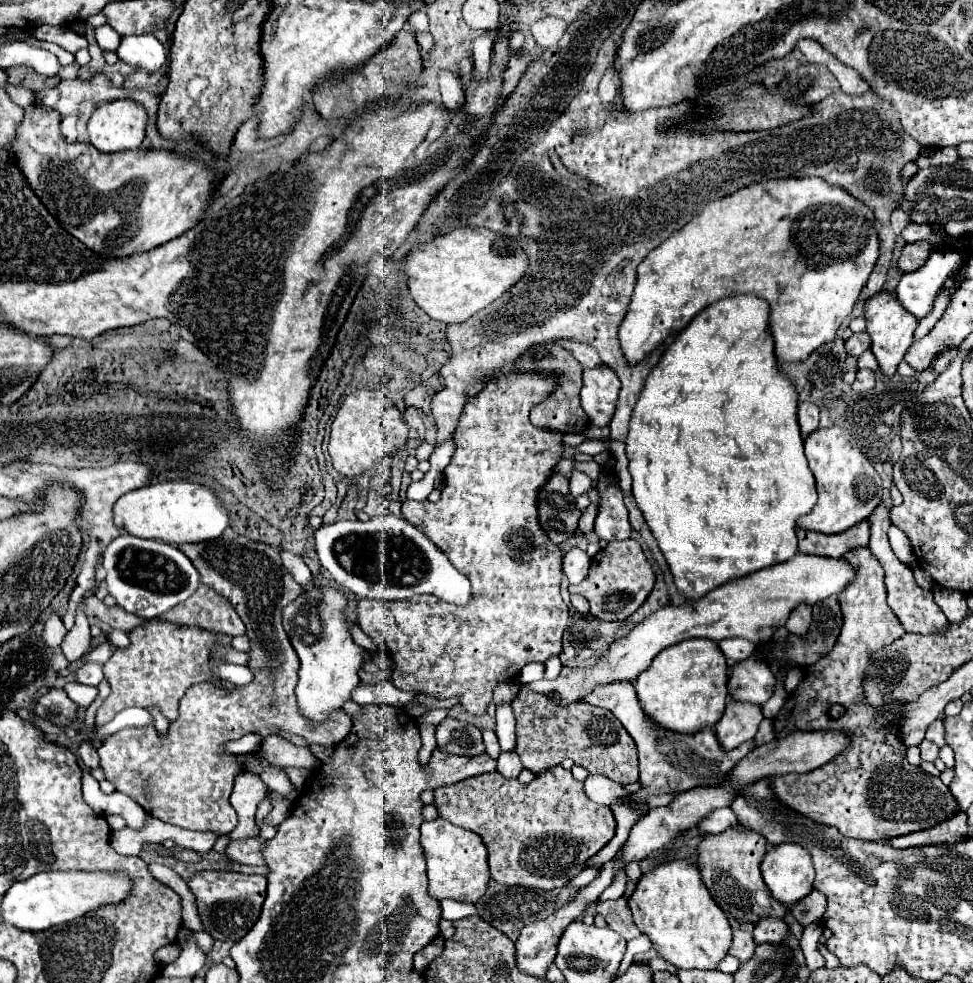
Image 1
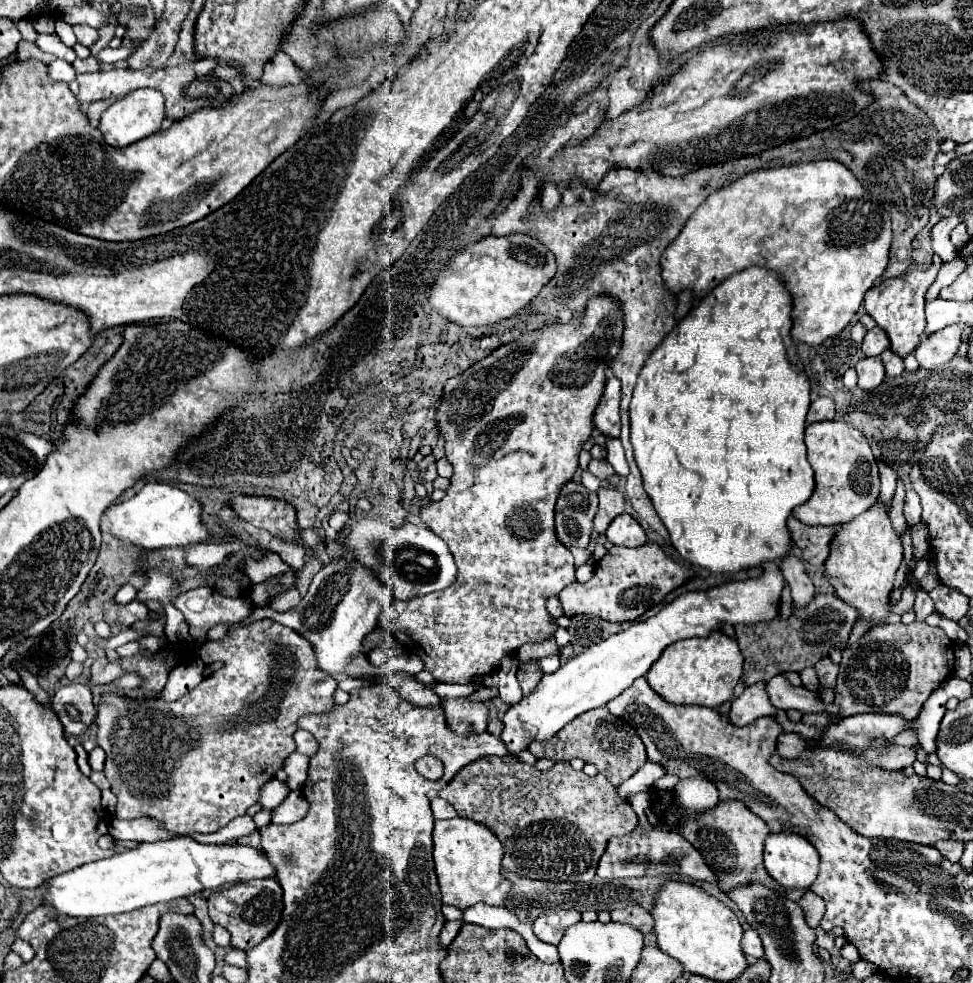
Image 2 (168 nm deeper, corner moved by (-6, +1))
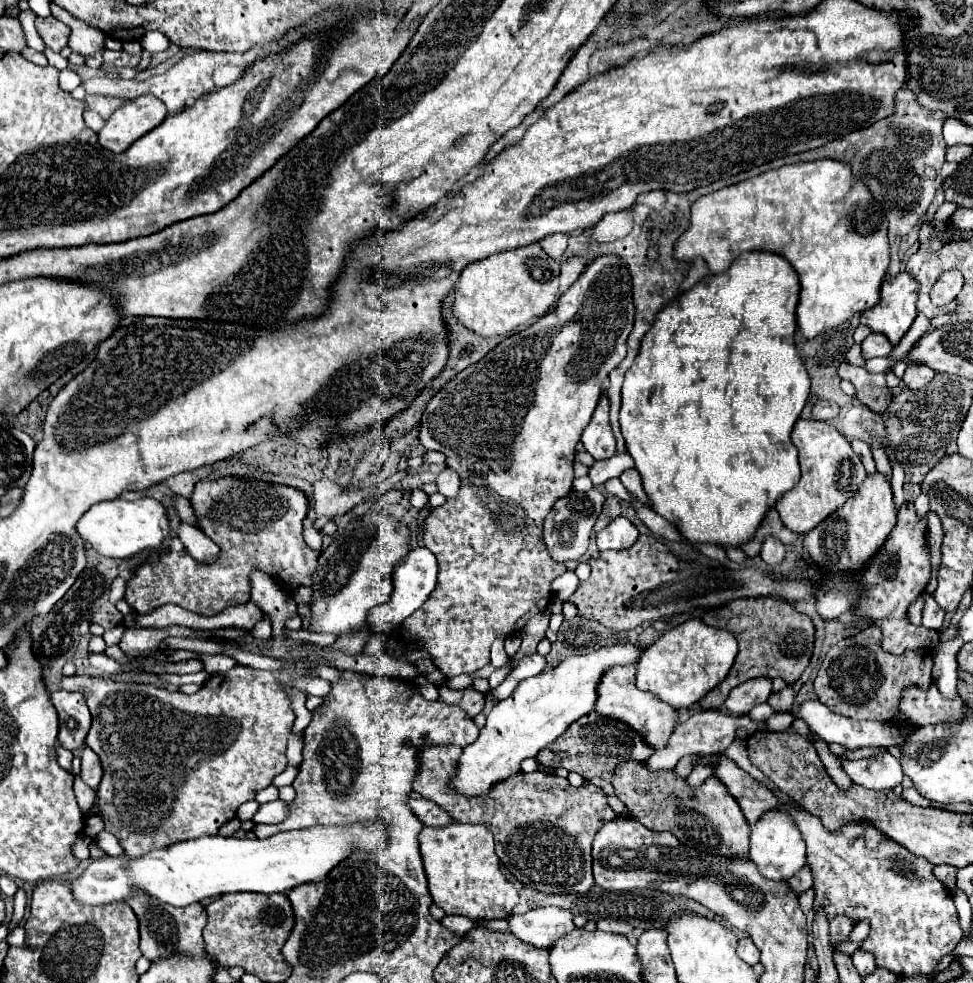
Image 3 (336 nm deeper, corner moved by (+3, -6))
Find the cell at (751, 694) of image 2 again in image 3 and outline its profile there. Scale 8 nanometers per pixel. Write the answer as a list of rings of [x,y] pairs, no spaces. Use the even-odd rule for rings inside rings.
[[[757,677],[757,679],[749,679],[741,685],[737,685],[727,701],[725,701],[725,707],[731,711],[731,713],[737,713],[737,715],[745,715],[751,707],[759,705],[759,703],[765,703],[771,695],[771,679],[769,677]]]

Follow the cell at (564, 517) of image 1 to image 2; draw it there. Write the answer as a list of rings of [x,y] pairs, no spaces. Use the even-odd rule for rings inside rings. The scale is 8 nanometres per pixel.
[[[570,480],[556,502],[556,536],[566,546],[588,548],[592,518],[598,508],[598,496],[588,492],[580,482]]]

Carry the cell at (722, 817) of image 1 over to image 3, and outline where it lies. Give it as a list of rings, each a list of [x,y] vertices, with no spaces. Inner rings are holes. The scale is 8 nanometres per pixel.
[[[699,763],[695,769],[693,769],[693,773],[687,777],[687,783],[691,785],[691,787],[697,787],[697,785],[701,785],[707,777],[711,777],[713,775],[713,771],[715,771],[715,765],[711,763]]]

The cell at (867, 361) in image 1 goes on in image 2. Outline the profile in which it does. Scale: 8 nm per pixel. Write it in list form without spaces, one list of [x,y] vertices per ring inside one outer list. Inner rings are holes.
[[[892,350],[882,352],[880,358],[882,358],[882,362],[884,362],[884,368],[886,368],[886,374],[888,374],[888,376],[898,376],[898,374],[902,374],[902,370],[904,370],[902,358],[896,356]]]

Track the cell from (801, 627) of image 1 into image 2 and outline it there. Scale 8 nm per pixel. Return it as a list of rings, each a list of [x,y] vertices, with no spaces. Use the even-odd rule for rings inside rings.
[[[788,554],[784,558],[784,562],[780,564],[786,580],[788,580],[788,586],[792,590],[792,600],[794,600],[794,608],[806,608],[814,596],[816,596],[816,588],[812,584],[812,580],[808,578],[802,562],[794,556],[794,554]]]

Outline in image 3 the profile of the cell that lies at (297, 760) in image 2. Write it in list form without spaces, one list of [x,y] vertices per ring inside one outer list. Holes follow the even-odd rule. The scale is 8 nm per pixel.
[[[291,733],[289,741],[287,741],[287,759],[289,759],[289,765],[299,767],[299,763],[303,761],[301,749],[303,749],[303,735]]]

